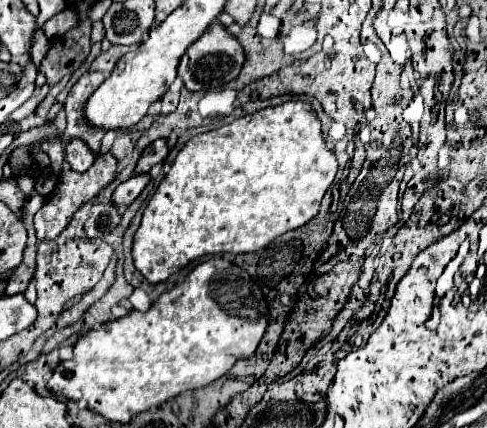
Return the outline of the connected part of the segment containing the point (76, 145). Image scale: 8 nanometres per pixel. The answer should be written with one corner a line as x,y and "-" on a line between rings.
72,139
66,145
66,161
68,161
68,165
70,165
72,171
84,173
94,163
94,153
90,151
90,147
84,141

